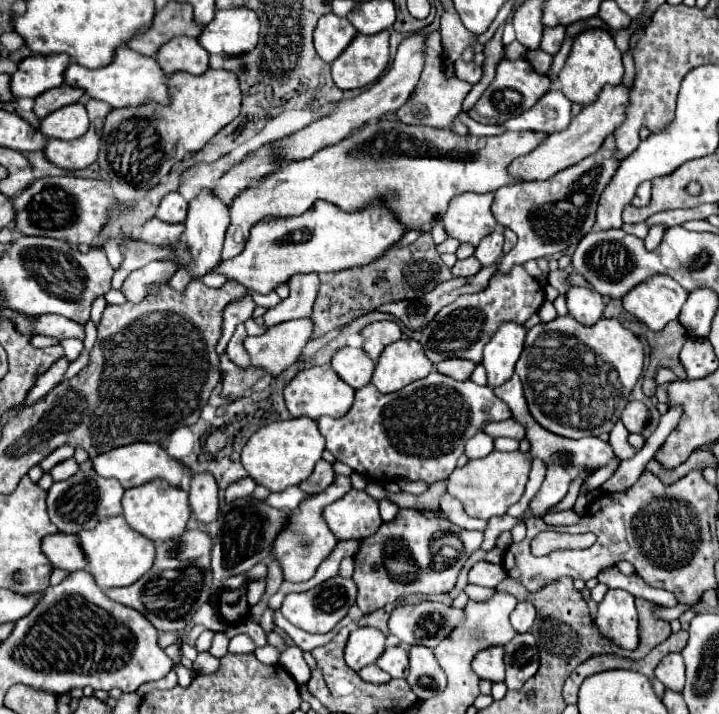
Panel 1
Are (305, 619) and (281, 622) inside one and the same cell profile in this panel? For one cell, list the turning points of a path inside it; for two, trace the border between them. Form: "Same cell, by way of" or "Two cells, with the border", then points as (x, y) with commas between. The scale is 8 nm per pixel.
Two cells, with the border (280, 609), (283, 617), (289, 623), (310, 634), (327, 634), (347, 616)

